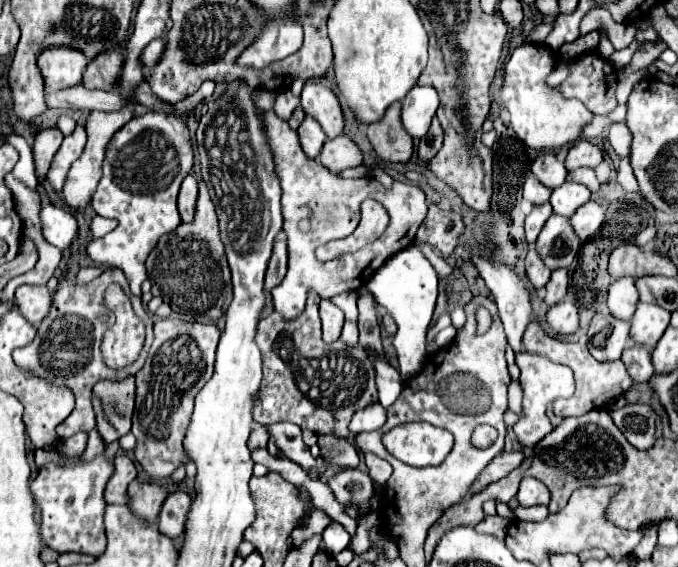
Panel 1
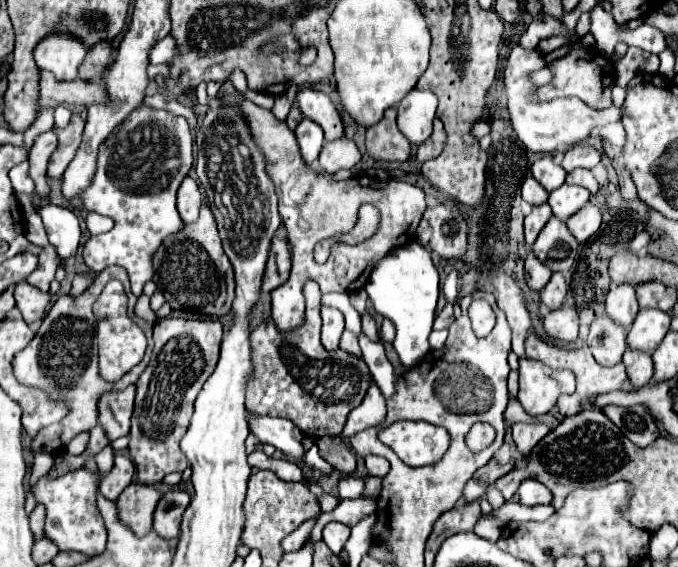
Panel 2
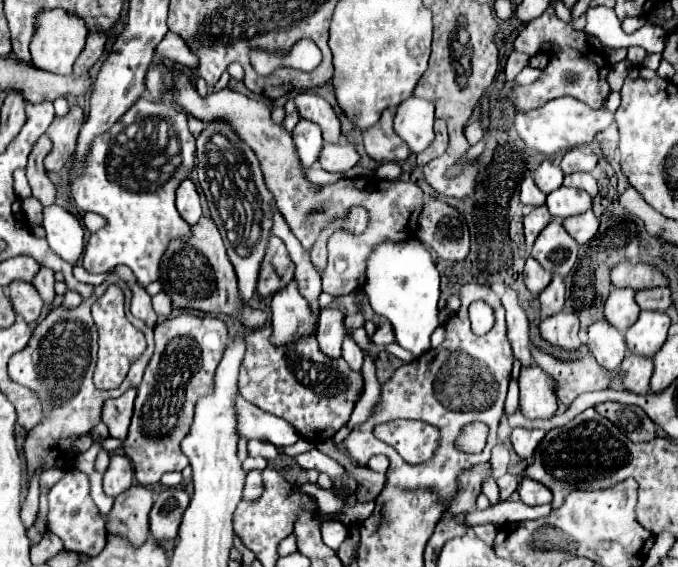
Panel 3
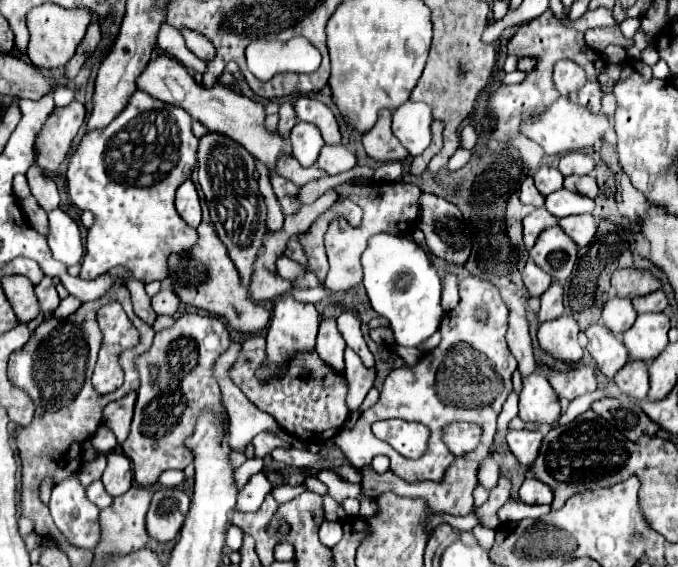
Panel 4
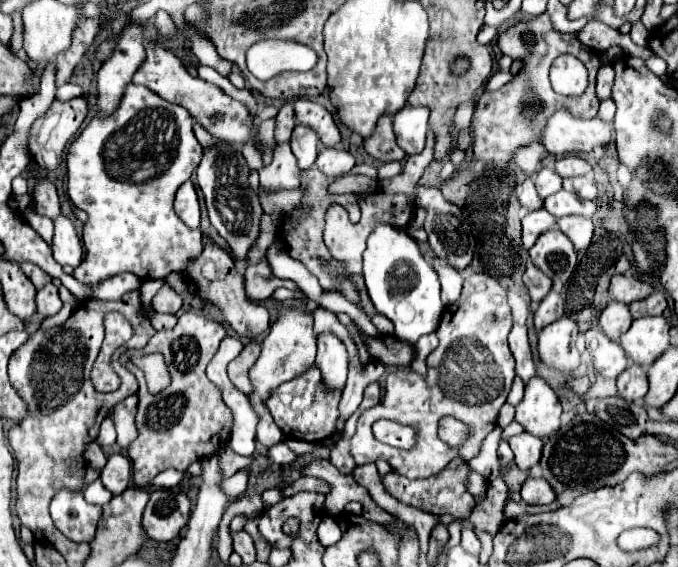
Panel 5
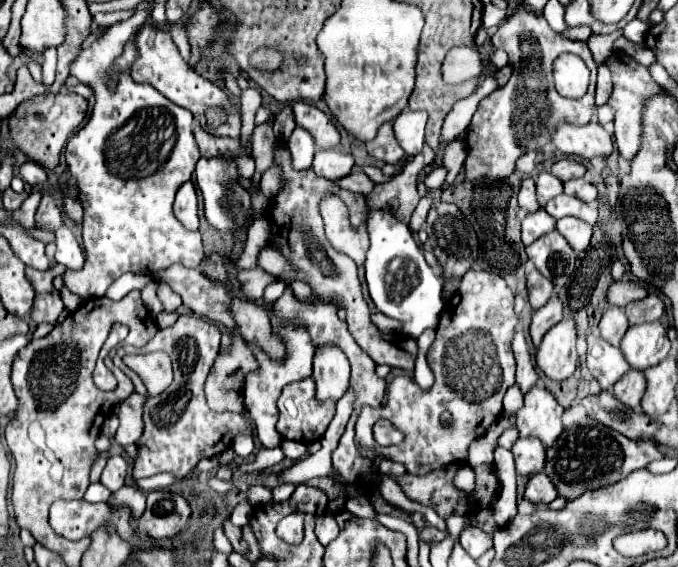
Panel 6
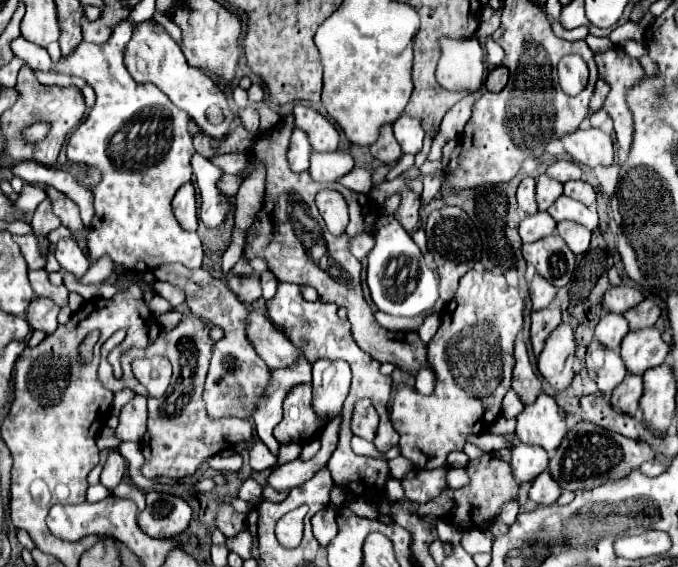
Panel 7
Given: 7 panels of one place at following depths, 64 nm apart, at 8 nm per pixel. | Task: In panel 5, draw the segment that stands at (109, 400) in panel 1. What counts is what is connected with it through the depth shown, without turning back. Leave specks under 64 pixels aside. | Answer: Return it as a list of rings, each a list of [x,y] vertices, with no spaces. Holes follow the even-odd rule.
[[[136,394],[128,396],[126,400],[122,400],[120,404],[116,404],[112,408],[110,418],[114,420],[116,432],[118,432],[116,444],[122,446],[122,448],[128,448],[134,442],[134,438],[138,436],[138,430],[136,430],[136,410],[138,410],[138,396]]]

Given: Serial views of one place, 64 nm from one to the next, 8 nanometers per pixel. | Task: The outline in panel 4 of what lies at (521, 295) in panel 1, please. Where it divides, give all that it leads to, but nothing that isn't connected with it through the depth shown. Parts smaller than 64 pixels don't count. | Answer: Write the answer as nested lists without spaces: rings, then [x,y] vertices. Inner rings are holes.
[[[510,316],[508,322],[508,348],[514,354],[514,358],[518,360],[518,372],[522,376],[528,376],[536,370],[536,362],[532,356],[532,344],[530,344],[530,334],[528,334],[528,322],[520,316]]]

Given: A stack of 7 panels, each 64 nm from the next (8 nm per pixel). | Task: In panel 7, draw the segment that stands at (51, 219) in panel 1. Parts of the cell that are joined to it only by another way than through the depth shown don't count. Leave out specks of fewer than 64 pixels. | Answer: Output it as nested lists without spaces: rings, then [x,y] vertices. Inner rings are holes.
[[[60,240],[56,244],[56,260],[62,266],[62,270],[74,274],[76,278],[82,278],[90,266],[88,258],[80,250],[80,246],[74,240]]]

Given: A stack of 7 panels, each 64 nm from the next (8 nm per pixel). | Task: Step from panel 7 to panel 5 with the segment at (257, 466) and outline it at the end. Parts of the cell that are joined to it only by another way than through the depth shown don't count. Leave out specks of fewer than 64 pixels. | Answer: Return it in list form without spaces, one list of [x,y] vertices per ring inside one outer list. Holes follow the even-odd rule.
[[[280,442],[268,450],[268,460],[272,464],[292,464],[296,458],[298,456],[294,452],[290,452],[290,448],[284,442]]]

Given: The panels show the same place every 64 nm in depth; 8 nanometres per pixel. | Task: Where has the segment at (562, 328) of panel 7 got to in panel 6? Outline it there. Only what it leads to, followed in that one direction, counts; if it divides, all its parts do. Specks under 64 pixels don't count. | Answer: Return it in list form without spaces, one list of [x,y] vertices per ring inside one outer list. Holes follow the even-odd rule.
[[[562,320],[556,328],[546,332],[538,354],[536,354],[538,368],[556,382],[570,378],[578,366],[576,354],[576,328],[572,320]]]

